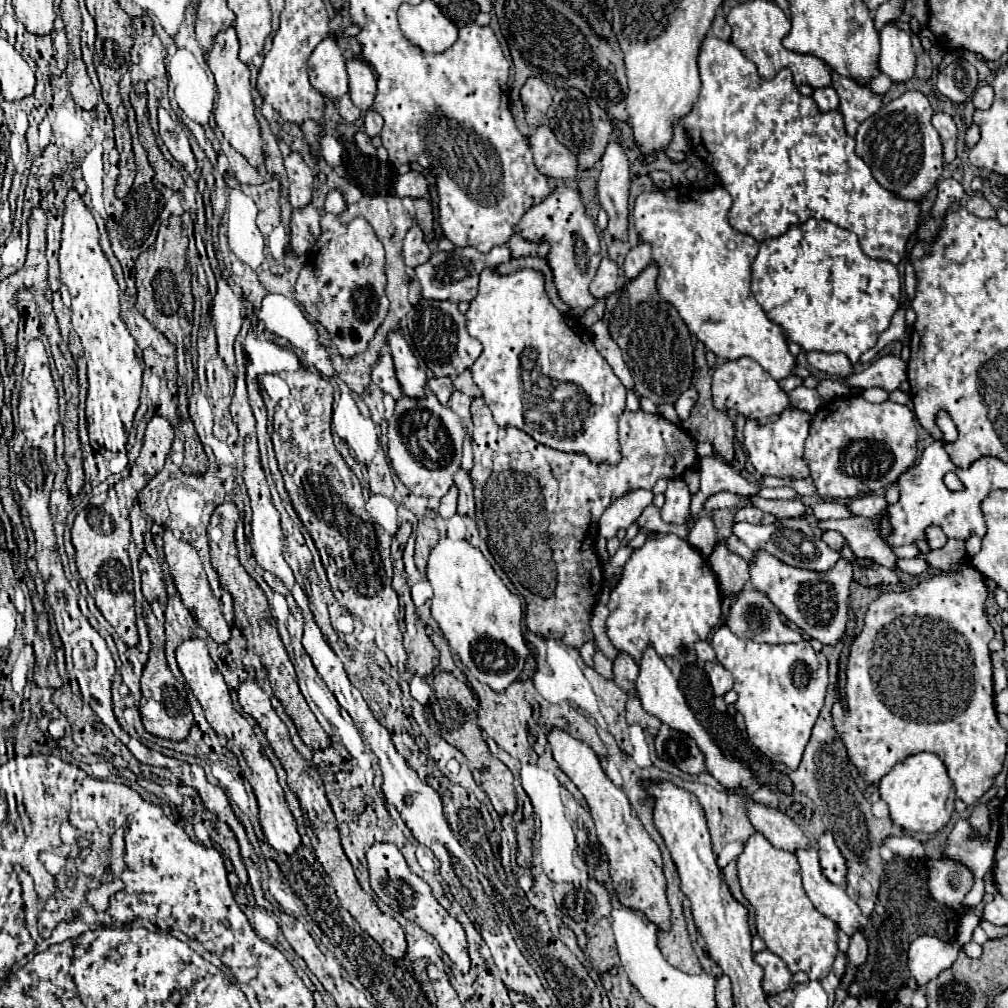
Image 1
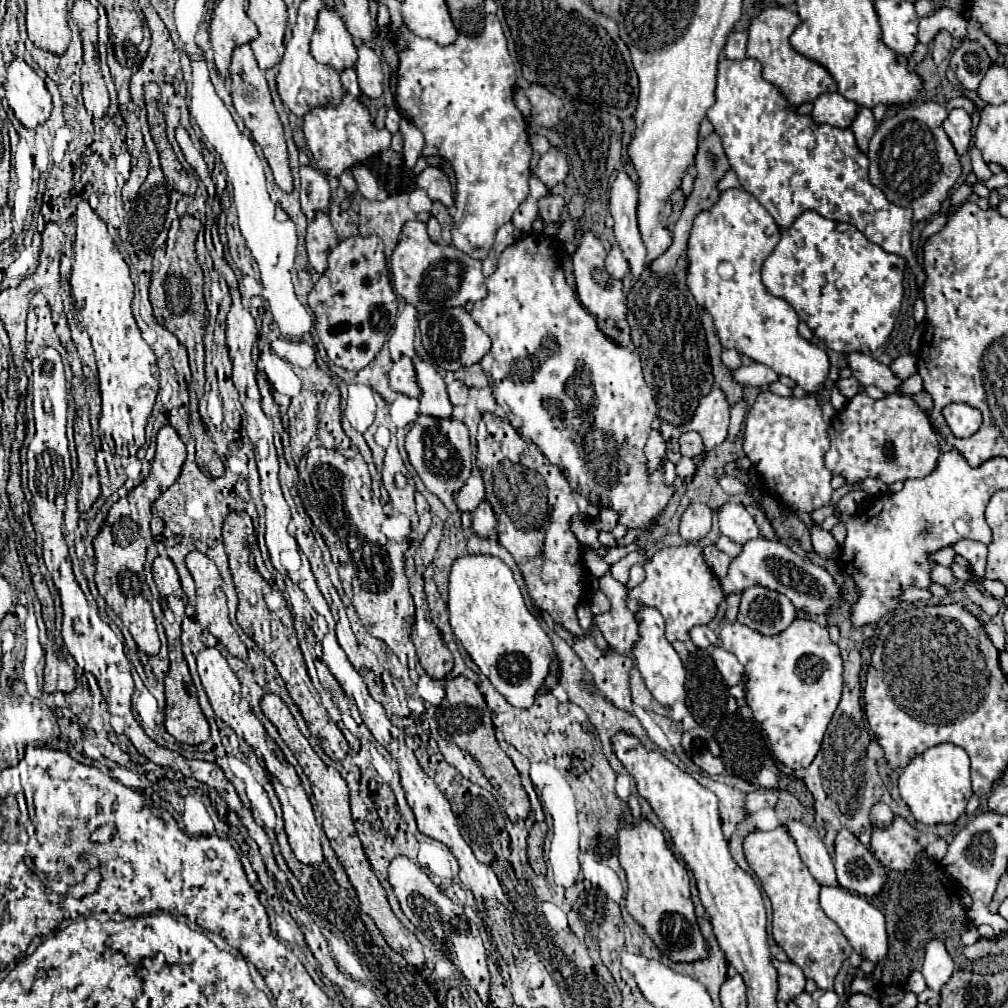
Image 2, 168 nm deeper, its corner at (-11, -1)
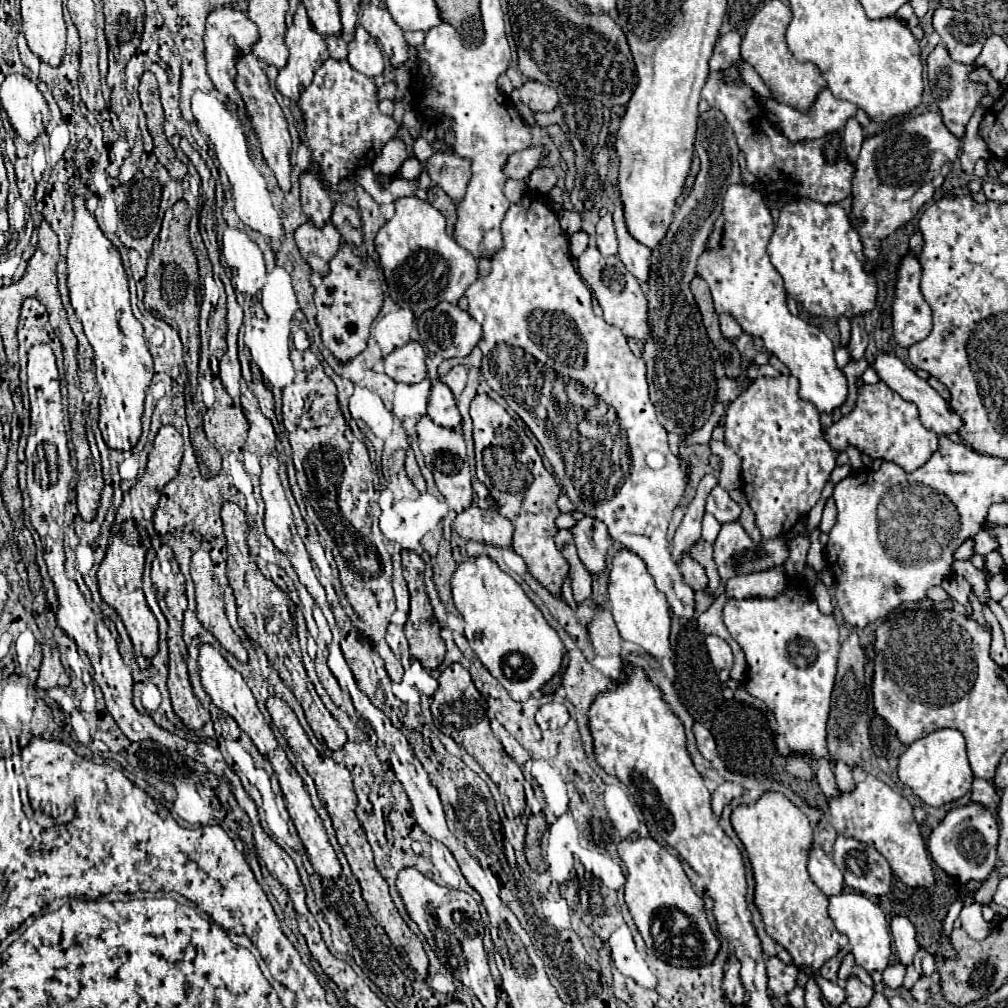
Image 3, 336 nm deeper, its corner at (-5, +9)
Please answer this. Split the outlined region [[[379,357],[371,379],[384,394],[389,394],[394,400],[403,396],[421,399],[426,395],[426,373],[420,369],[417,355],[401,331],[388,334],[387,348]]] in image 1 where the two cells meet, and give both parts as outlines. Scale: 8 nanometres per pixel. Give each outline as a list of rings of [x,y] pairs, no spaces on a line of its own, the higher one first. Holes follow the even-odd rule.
[[[397,330],[388,334],[387,348],[393,357],[403,396],[413,399],[423,398],[428,390],[426,373],[420,369],[417,355],[414,350],[411,350],[401,331]]]
[[[386,348],[379,357],[378,363],[373,367],[371,379],[384,394],[389,394],[394,400],[400,400],[403,392],[396,376],[391,352]]]

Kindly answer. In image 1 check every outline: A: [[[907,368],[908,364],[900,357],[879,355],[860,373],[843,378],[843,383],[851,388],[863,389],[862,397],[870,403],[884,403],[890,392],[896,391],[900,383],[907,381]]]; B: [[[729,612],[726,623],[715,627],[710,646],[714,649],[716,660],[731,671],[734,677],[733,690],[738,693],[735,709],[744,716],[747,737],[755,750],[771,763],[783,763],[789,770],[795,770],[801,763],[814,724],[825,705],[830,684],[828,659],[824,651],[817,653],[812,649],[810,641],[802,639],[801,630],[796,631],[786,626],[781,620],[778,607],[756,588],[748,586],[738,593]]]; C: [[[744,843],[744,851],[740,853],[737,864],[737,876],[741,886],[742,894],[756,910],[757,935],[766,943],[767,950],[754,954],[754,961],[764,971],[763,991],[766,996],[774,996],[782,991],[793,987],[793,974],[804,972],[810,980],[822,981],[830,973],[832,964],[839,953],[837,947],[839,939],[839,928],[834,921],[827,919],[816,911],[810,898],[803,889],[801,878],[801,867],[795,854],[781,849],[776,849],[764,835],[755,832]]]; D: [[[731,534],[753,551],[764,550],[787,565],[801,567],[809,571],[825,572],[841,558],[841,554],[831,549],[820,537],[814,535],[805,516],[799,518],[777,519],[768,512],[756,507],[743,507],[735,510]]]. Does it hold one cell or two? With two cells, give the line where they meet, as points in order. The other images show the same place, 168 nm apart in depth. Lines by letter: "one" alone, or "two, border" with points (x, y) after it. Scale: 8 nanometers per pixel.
A: two, border (863, 390), (872, 386), (879, 386), (889, 393)
B: two, border (725, 623), (738, 636), (757, 642), (785, 643), (802, 640)
C: two, border (767, 950), (769, 949), (776, 954), (792, 974)
D: two, border (777, 520), (771, 523), (753, 523), (746, 520), (735, 522)

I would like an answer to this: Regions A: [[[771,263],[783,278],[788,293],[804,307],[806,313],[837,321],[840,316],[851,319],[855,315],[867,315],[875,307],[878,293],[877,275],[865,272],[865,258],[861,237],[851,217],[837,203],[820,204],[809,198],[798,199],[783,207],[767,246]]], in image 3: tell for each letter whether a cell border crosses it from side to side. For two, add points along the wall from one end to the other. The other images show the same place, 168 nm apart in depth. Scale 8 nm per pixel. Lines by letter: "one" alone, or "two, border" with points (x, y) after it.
A: one

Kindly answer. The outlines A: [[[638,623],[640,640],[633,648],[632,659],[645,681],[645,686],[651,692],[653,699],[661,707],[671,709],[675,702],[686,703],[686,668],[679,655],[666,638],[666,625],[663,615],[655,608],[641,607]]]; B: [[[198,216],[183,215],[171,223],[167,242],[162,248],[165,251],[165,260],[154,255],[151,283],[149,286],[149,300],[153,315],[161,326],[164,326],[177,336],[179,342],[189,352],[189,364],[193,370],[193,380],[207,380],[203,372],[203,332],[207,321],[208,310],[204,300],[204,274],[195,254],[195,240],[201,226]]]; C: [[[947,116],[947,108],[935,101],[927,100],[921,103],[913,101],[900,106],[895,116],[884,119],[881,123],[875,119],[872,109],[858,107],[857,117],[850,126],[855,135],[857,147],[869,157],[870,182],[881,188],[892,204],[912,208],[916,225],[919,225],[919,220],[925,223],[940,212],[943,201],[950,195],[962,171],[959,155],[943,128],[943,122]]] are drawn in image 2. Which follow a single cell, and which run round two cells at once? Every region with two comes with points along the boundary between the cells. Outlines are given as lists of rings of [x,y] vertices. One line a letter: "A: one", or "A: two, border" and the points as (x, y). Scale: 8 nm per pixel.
A: one
B: one
C: two, border (878, 123), (868, 141), (867, 152)

